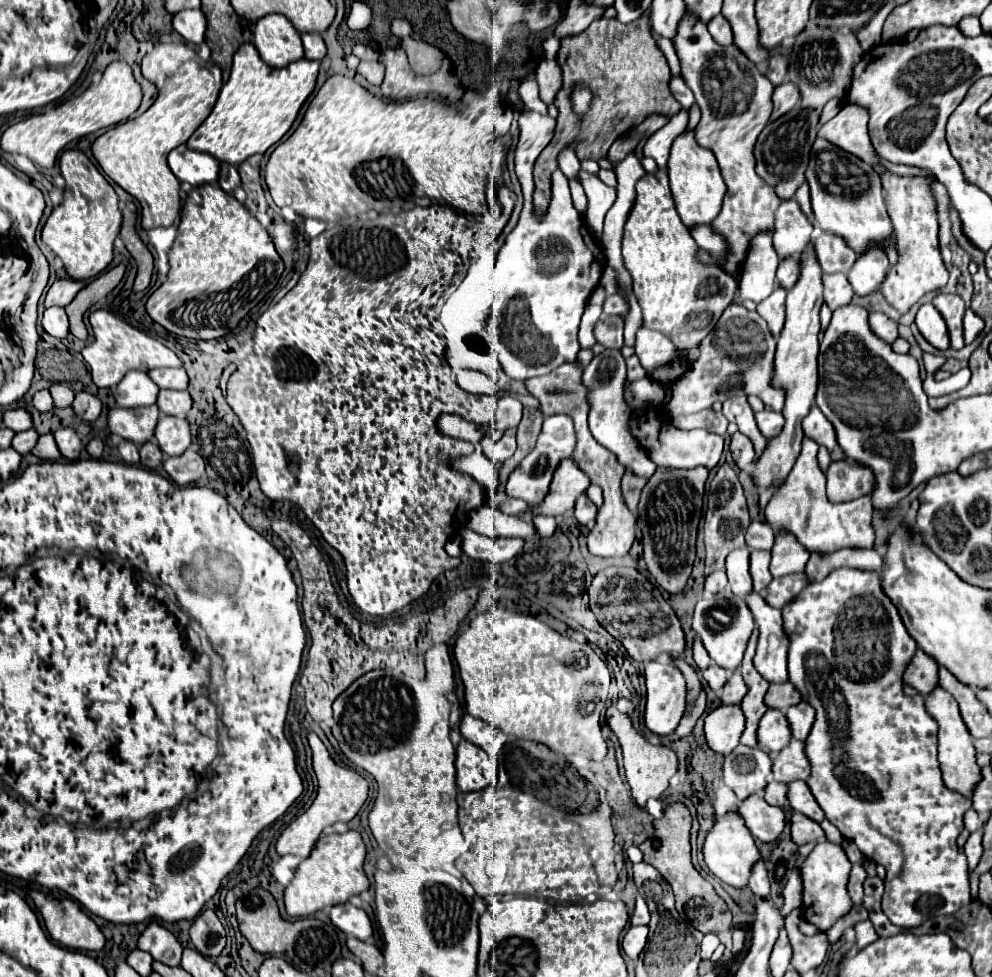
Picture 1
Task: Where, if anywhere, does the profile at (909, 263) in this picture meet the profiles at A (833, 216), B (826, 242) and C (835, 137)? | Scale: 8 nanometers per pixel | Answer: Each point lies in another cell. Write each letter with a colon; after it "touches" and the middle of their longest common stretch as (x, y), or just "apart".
A: touches (885, 204)
B: apart
C: touches (907, 176)

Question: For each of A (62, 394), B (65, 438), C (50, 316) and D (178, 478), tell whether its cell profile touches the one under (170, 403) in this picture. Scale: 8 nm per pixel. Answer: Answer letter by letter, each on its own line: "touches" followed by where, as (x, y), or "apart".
A: apart
B: apart
C: apart
D: apart

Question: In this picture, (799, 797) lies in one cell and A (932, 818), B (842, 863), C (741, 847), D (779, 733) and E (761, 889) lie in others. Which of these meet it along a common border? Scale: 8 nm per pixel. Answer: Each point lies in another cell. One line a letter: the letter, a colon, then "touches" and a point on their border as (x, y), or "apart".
A: touches (816, 799)
B: apart
C: apart
D: apart
E: apart

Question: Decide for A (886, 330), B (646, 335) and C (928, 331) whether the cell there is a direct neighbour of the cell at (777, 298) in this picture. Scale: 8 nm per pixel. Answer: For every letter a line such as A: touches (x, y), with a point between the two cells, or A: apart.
A: apart
B: apart
C: apart

